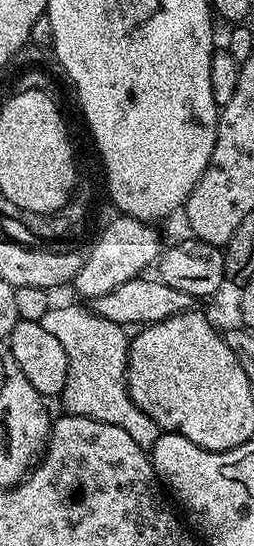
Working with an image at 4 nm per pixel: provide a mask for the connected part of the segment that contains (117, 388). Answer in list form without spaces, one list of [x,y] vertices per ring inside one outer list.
[[[52,305],[45,316],[41,316],[39,323],[45,332],[53,335],[65,348],[65,356],[69,360],[69,376],[65,380],[65,388],[61,395],[63,410],[68,414],[85,416],[89,420],[101,420],[101,424],[113,424],[113,428],[122,428],[131,439],[137,440],[137,444],[144,448],[155,445],[159,439],[160,429],[133,400],[127,391],[127,347],[129,345],[129,334],[124,327],[113,324],[113,320],[105,320],[105,316],[96,314],[91,308],[83,306],[59,306]]]

